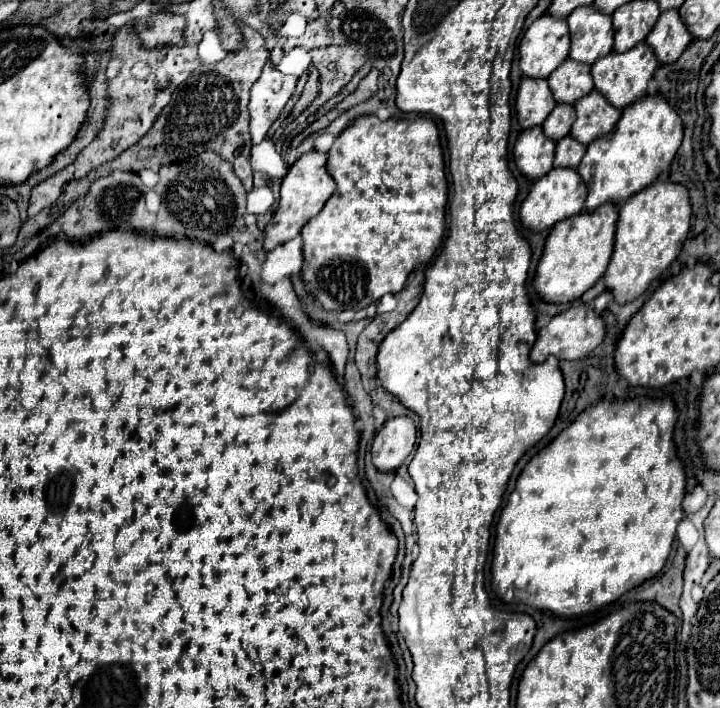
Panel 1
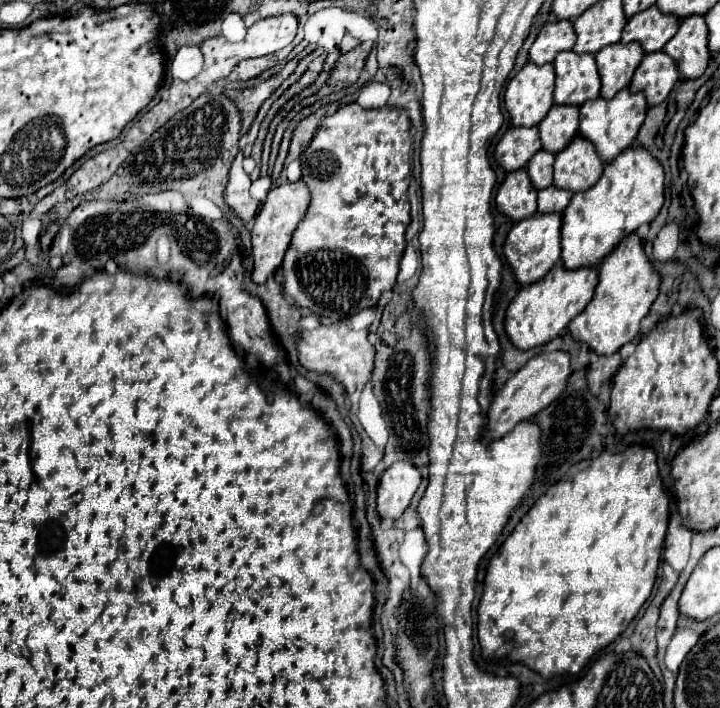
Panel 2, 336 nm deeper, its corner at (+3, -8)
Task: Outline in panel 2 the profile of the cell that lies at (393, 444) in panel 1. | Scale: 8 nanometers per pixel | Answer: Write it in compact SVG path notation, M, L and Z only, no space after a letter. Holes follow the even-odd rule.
M408 461L392 463L378 483L378 513L382 519L398 519L420 485L420 471Z

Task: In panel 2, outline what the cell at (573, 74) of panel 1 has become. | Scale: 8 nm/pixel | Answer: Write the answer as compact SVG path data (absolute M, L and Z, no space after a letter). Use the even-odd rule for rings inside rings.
M554 105L548 115L540 121L540 139L546 151L562 151L578 133L578 113L580 107L560 107Z

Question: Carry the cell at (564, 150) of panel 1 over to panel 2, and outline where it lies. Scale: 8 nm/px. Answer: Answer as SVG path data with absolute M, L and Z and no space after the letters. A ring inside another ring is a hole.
M550 185L538 191L538 211L540 213L562 213L572 199L572 191Z

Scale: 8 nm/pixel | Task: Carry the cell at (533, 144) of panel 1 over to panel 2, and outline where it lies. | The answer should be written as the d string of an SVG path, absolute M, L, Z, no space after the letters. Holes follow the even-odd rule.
M510 171L496 193L496 205L510 219L520 221L536 213L536 187L526 171Z

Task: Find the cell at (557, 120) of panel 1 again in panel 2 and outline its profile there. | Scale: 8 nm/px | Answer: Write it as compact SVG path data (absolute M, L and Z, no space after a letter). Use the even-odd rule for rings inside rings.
M540 149L540 151L530 159L526 171L528 171L530 181L534 183L536 189L544 189L544 187L548 187L548 185L552 183L552 179L554 179L554 177L552 177L554 157L556 157L556 155L552 155L552 151Z

